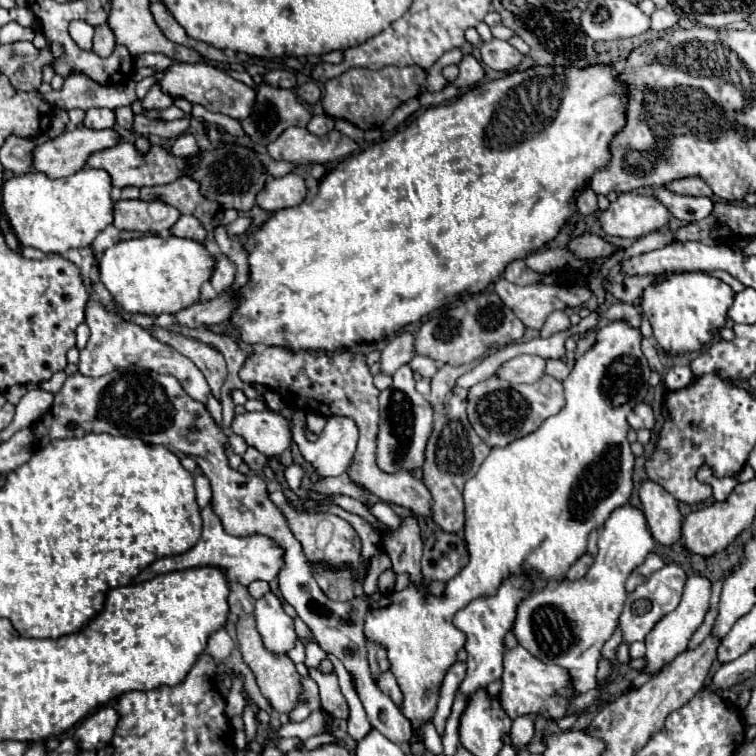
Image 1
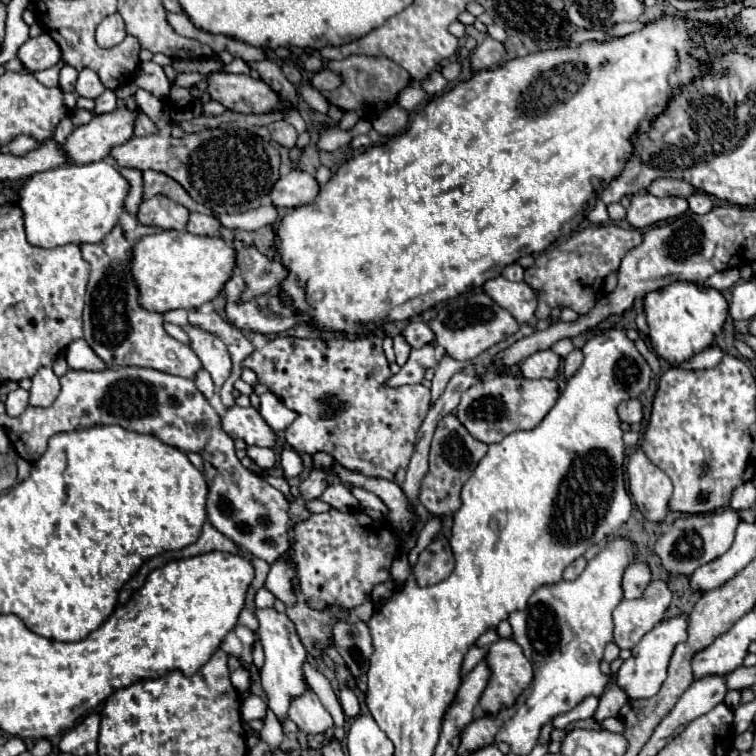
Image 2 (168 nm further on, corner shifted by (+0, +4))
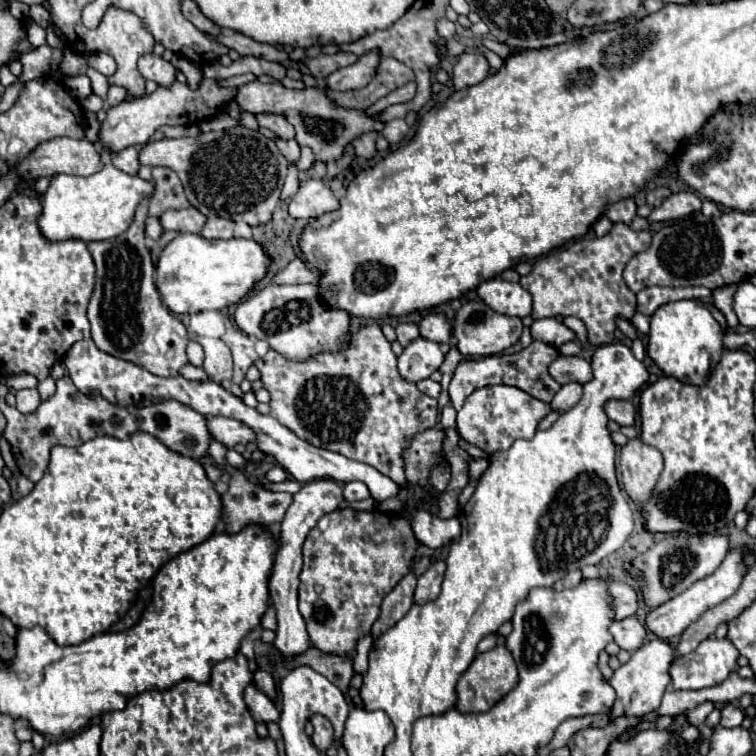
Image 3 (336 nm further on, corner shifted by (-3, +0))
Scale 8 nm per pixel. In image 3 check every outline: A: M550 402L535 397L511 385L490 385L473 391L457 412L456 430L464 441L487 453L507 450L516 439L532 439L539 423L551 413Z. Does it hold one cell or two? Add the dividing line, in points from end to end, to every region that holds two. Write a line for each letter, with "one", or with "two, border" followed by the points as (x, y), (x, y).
A: one

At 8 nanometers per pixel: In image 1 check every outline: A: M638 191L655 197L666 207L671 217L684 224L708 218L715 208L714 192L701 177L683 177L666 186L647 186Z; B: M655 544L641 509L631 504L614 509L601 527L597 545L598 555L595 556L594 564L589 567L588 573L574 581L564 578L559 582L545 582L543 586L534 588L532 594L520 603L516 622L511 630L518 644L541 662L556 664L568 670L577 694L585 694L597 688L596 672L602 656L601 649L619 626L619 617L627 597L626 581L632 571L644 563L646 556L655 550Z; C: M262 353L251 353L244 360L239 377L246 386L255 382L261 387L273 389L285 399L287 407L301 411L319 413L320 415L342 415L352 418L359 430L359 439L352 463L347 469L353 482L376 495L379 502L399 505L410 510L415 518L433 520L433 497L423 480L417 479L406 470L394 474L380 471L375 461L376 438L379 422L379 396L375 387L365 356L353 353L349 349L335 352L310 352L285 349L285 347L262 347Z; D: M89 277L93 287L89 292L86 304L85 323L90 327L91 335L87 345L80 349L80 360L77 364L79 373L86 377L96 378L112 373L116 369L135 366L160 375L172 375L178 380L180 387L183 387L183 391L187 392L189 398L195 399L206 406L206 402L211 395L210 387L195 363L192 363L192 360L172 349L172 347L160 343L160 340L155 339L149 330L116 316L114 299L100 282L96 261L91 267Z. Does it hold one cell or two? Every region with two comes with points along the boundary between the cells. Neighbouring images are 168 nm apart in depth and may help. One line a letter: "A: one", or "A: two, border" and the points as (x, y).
A: two, border (664, 186), (680, 194), (708, 196), (714, 199)
B: one
C: one
D: one

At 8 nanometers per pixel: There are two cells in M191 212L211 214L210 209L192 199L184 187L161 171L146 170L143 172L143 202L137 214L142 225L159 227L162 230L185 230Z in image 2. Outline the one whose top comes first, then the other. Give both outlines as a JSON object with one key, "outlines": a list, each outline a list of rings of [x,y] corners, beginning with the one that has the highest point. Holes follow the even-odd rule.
{"outlines":[[[[146,170],[143,172],[143,200],[151,199],[155,195],[165,195],[190,212],[211,214],[210,209],[192,199],[175,179],[161,171]]],[[[155,195],[143,200],[137,214],[142,225],[159,227],[162,230],[185,230],[190,211],[186,207],[171,201],[165,195]]]]}

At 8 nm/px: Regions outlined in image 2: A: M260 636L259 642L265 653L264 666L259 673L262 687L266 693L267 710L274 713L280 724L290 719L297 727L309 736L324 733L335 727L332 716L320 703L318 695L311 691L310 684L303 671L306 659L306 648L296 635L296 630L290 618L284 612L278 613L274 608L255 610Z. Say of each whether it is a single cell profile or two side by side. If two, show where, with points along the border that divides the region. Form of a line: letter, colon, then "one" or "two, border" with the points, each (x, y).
A: two, border (310, 690), (307, 690), (300, 696), (296, 696), (290, 702), (287, 711), (289, 718)

